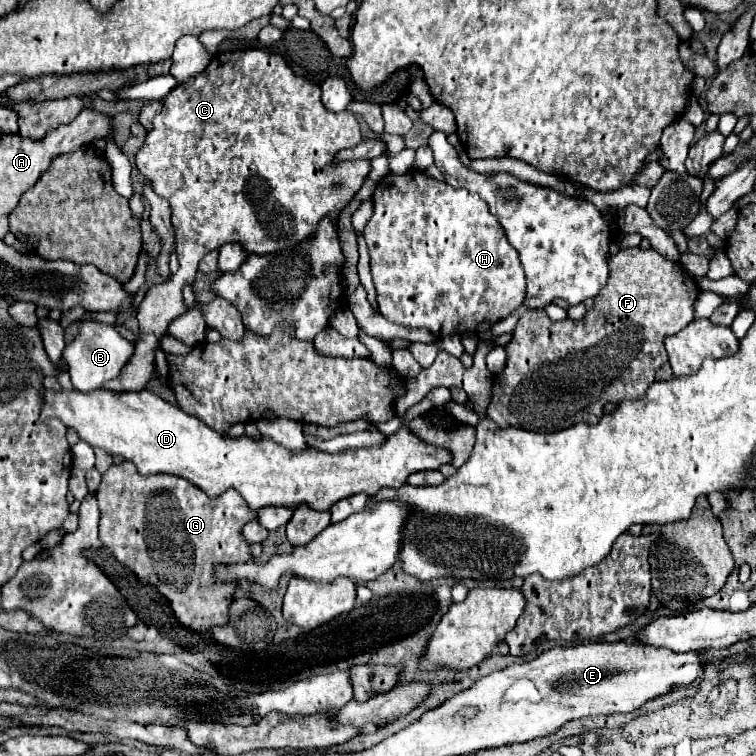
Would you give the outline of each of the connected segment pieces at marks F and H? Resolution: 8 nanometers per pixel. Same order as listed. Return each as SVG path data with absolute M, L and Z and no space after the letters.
M626 248L610 258L610 278L598 294L594 308L582 320L554 322L542 310L530 310L520 316L514 338L506 344L508 364L494 380L494 400L488 406L488 416L502 428L516 426L530 432L556 432L578 422L598 422L602 408L608 402L622 398L640 398L654 382L656 370L668 362L664 336L682 330L694 320L694 302L700 294L696 280L682 268L680 262L670 262L656 250Z
M408 172L402 176L384 176L372 200L374 214L364 228L364 238L370 250L376 302L390 322L426 328L434 336L464 336L466 332L482 334L490 330L492 324L518 310L524 294L524 270L518 252L510 246L478 194L470 194L464 188L452 188L424 172Z

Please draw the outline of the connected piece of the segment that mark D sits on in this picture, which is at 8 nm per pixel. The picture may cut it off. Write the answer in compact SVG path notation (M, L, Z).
M106 388L90 392L46 390L40 418L46 420L52 416L74 428L90 446L132 460L140 474L162 472L182 476L202 488L210 498L218 498L228 488L234 488L252 510L264 506L298 508L300 504L312 510L330 510L330 506L342 498L358 492L372 498L384 486L398 488L406 484L408 476L414 472L438 470L444 464L452 464L450 450L420 440L408 426L388 434L380 446L348 448L336 454L312 446L302 452L292 452L268 436L260 440L248 436L228 438L198 416L182 412L150 390L122 394L112 394Z

